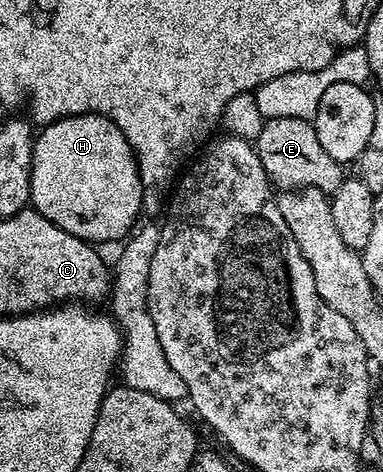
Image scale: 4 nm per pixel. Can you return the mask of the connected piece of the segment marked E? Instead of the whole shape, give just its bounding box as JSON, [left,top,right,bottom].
[256,118,344,194]

